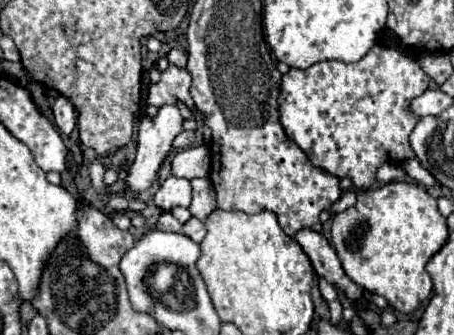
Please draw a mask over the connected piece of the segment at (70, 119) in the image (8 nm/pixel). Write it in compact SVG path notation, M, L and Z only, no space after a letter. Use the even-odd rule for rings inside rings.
M57 97L55 105L53 105L53 117L55 117L55 125L61 129L61 133L71 135L71 131L75 129L75 123L77 123L77 115L75 115L73 105L65 97Z

